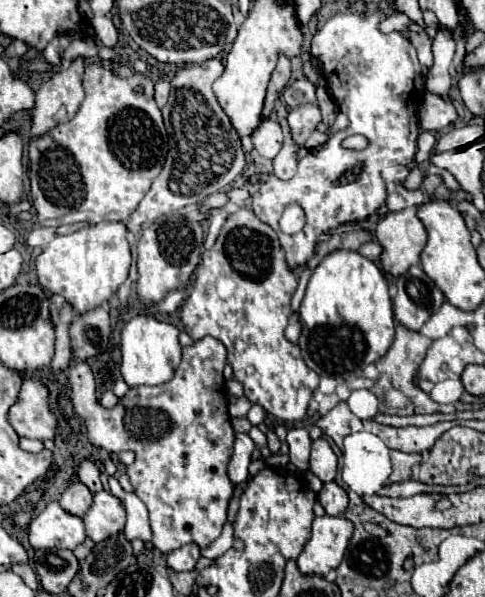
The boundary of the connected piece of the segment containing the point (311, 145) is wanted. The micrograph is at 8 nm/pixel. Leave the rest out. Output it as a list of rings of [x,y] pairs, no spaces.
[[[314,130],[314,132],[310,134],[310,138],[306,140],[304,148],[306,148],[306,150],[314,150],[314,148],[320,148],[320,146],[322,146],[326,140],[328,140],[328,136],[326,136],[324,132],[320,132],[320,130]]]

